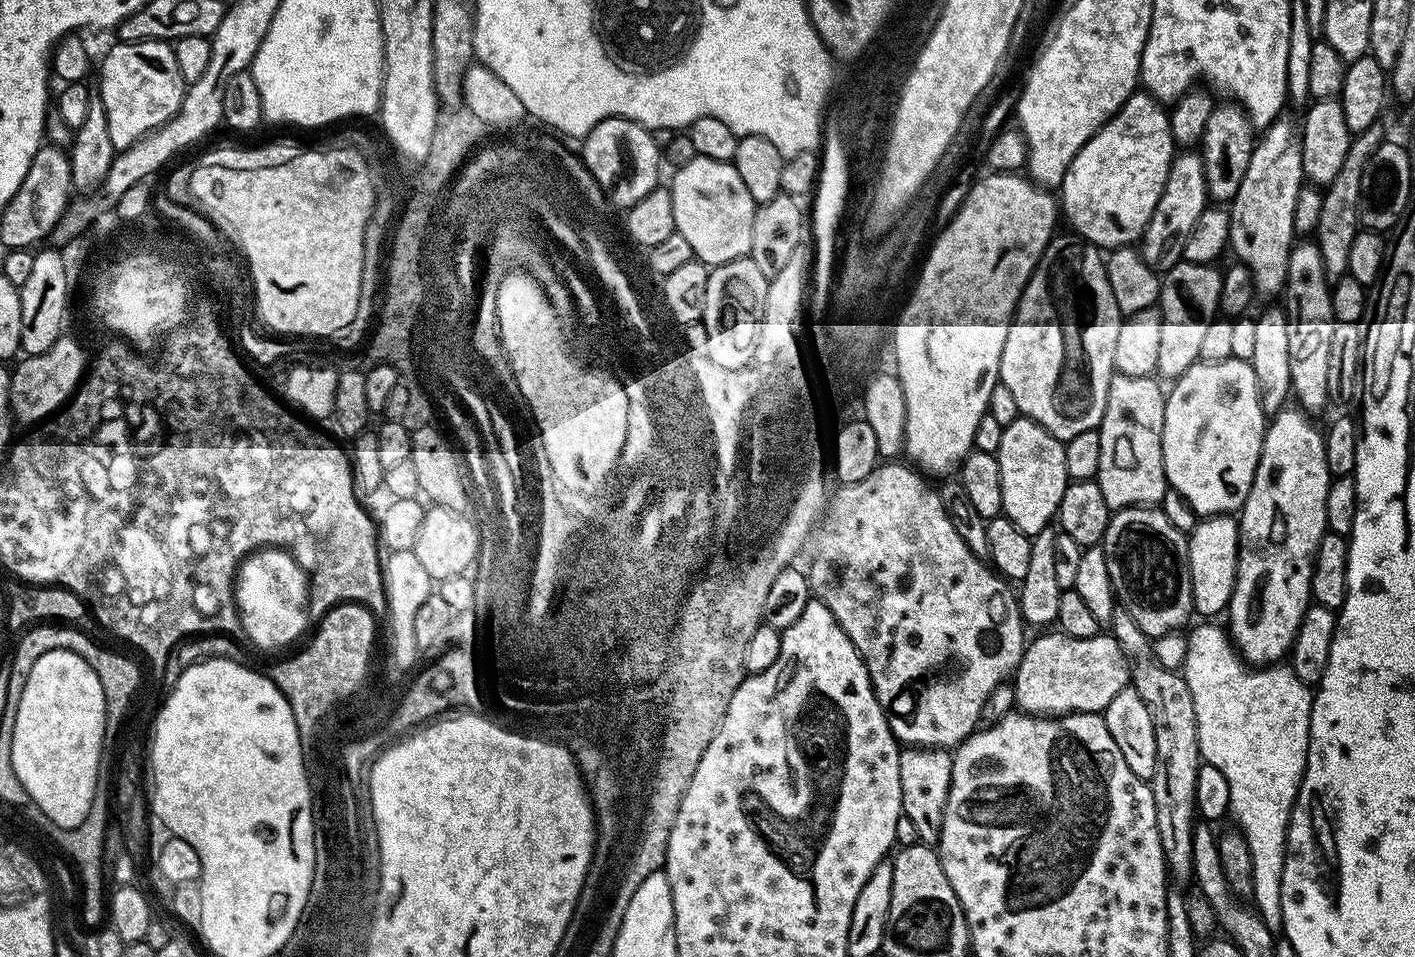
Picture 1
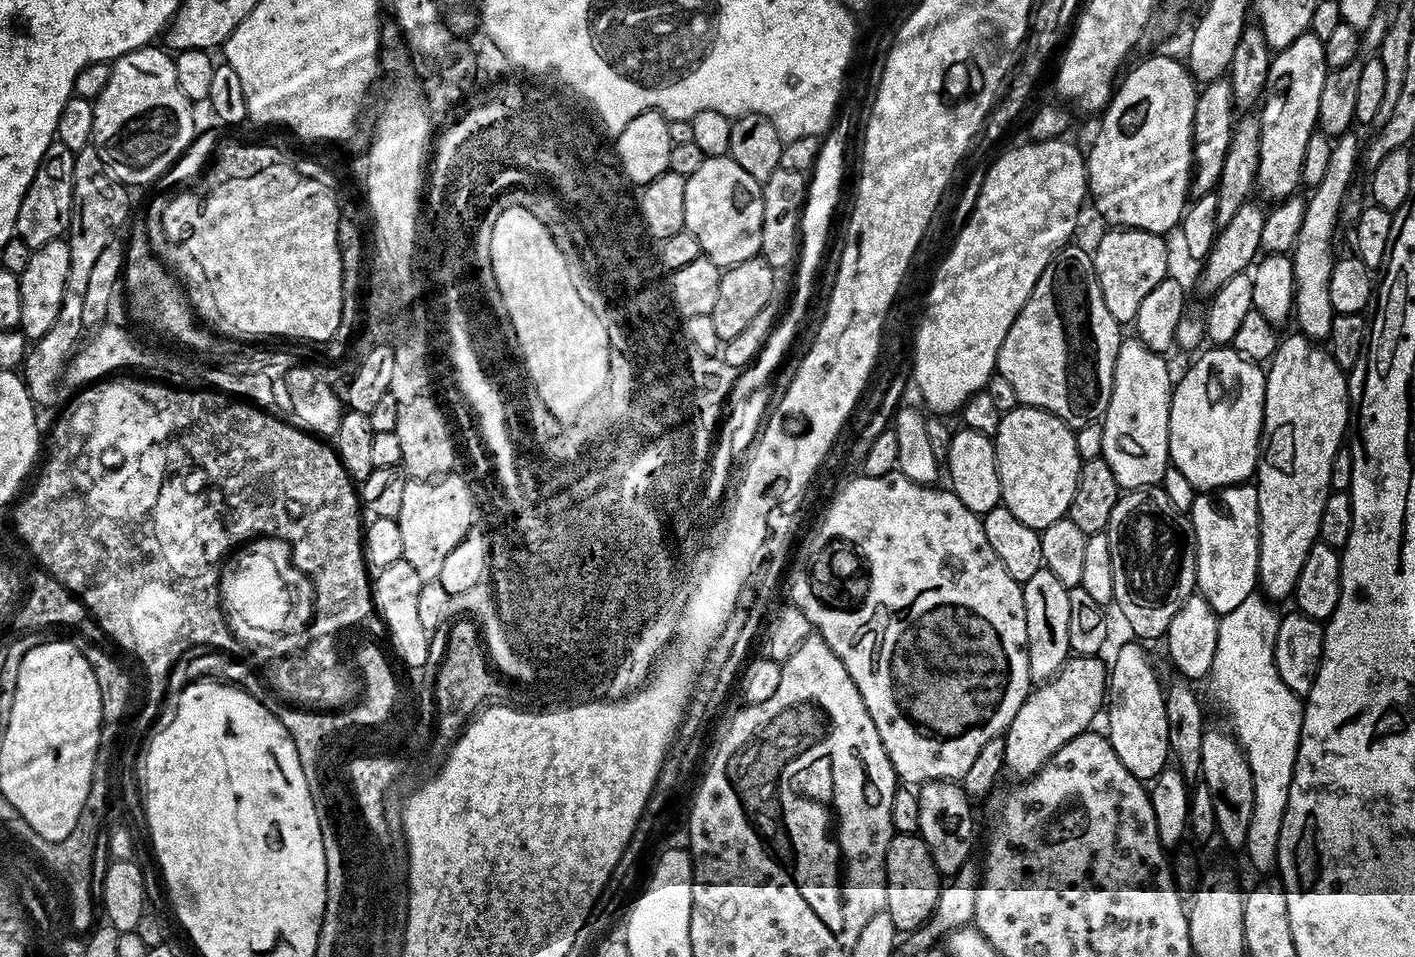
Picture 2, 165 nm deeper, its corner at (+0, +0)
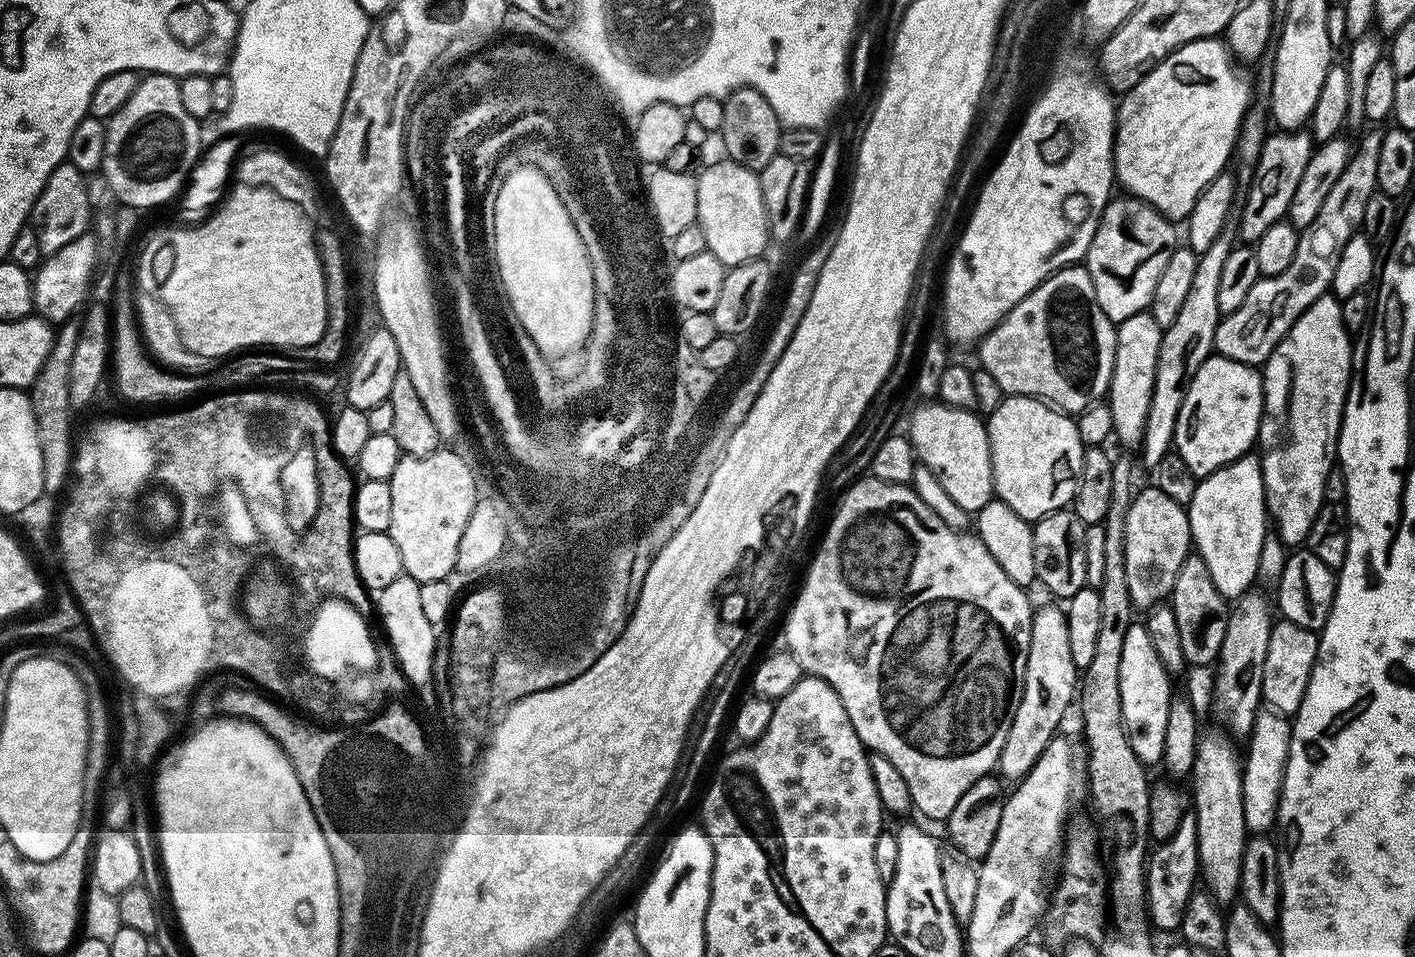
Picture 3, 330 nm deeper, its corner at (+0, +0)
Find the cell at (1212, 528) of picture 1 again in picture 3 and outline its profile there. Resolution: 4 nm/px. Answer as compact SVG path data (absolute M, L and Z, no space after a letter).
M1259 455L1239 456L1234 462L1203 477L1196 485L1194 498L1186 507L1195 551L1206 562L1206 570L1210 570L1214 586L1218 586L1218 594L1222 594L1229 602L1235 601L1237 596L1241 596L1255 585L1252 583L1257 583L1262 542L1270 528L1268 505L1264 502L1264 475Z

